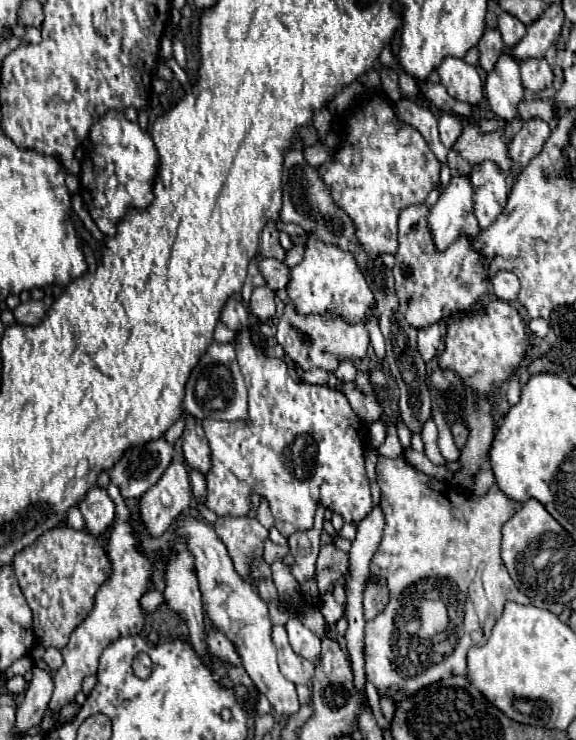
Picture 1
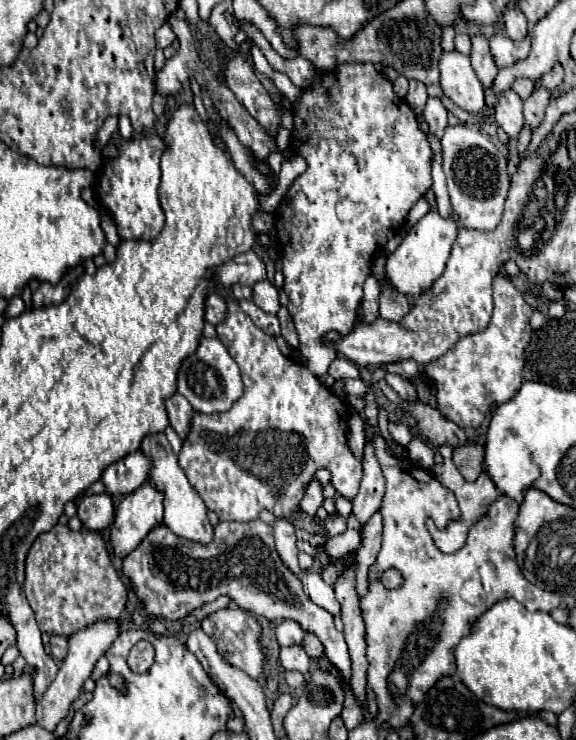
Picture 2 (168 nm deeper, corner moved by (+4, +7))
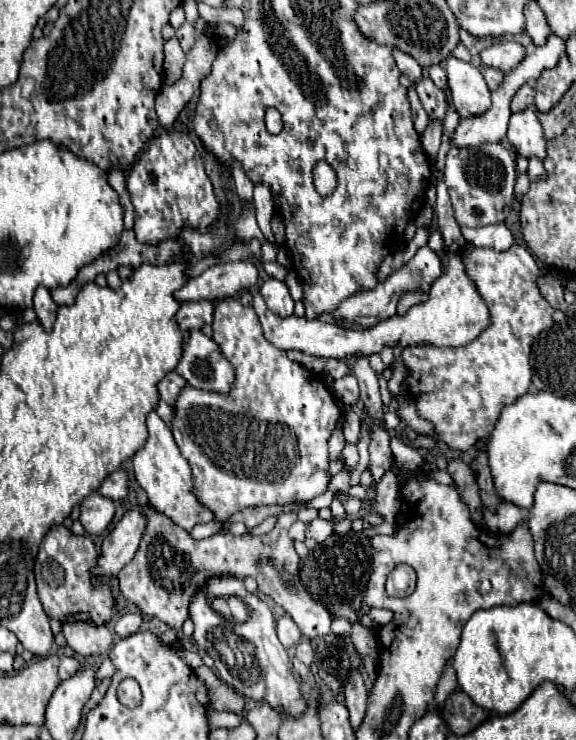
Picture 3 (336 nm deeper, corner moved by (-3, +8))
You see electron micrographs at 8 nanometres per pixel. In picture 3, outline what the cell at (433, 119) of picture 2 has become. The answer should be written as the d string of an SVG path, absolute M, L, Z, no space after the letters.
M422 77L416 85L414 85L418 97L420 97L420 103L424 107L424 111L432 117L432 119L438 119L442 121L444 119L444 113L446 113L446 95L442 89L438 89L430 77Z

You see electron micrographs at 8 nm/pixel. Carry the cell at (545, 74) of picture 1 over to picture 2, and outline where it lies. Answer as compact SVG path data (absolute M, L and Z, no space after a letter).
M517 78L515 82L513 82L513 86L511 86L523 100L525 98L529 98L531 96L531 92L535 90L535 82L533 80L529 80L529 78Z

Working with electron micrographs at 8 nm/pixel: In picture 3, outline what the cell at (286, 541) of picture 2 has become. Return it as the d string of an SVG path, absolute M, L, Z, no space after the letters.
M314 519L306 531L308 537L312 537L314 541L324 541L332 535L334 531L334 519Z

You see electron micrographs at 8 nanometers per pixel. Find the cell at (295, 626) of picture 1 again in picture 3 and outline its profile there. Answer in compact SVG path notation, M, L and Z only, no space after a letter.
M280 617L276 621L276 631L278 631L280 643L286 649L290 649L292 645L296 645L300 641L300 629L298 629L298 625L290 617Z

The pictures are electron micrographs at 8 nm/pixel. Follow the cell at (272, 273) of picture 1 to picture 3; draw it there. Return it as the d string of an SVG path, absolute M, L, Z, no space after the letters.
M236 261L208 267L202 275L188 279L174 297L178 301L220 301L248 289L258 279L258 267L250 261Z

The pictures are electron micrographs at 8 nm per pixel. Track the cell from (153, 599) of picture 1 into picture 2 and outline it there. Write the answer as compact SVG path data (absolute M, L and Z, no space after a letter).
M63 524L37 536L33 542L25 560L23 592L41 632L63 638L95 620L117 618L127 604L127 586L111 564L103 536L85 528L73 532Z

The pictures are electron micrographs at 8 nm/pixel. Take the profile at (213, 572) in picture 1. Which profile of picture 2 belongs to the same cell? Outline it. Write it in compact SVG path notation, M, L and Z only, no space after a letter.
M165 434L145 436L143 442L141 442L141 450L151 458L151 464L153 464L149 482L165 492L165 518L163 518L163 524L173 534L177 534L181 538L187 538L187 540L193 540L193 542L199 542L199 544L209 544L213 540L213 526L207 520L207 508L205 508L203 500L199 498L199 494L189 484L189 480L185 478L183 470L179 468L177 456L173 454Z

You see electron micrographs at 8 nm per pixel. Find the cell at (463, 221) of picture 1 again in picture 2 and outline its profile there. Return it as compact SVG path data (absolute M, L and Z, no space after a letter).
M437 210L427 212L407 232L401 246L387 258L387 278L389 278L389 282L393 282L393 286L407 296L417 296L421 290L431 288L431 284L445 270L451 246L457 240L457 232L459 232L459 220L453 212L447 218L443 218Z

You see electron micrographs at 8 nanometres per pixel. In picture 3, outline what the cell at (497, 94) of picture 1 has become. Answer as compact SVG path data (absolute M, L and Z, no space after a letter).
M526 109L510 117L506 139L518 157L524 157L524 159L536 157L544 161L546 137L544 137L542 123L538 121L534 109Z

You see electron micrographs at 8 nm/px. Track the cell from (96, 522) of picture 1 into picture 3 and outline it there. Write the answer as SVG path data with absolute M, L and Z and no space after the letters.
M96 491L84 497L84 501L80 503L80 523L90 535L106 531L112 517L114 517L114 503Z

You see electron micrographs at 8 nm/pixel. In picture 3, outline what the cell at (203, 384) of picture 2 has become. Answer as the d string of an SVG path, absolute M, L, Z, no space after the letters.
M188 331L182 343L178 373L196 389L228 393L234 369L220 353L218 345L202 331Z

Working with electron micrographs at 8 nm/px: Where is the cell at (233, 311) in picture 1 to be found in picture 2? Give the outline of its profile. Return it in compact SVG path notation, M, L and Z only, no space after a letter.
M211 292L205 302L205 320L211 324L221 324L221 320L225 320L225 312L227 312L227 300L217 292Z

